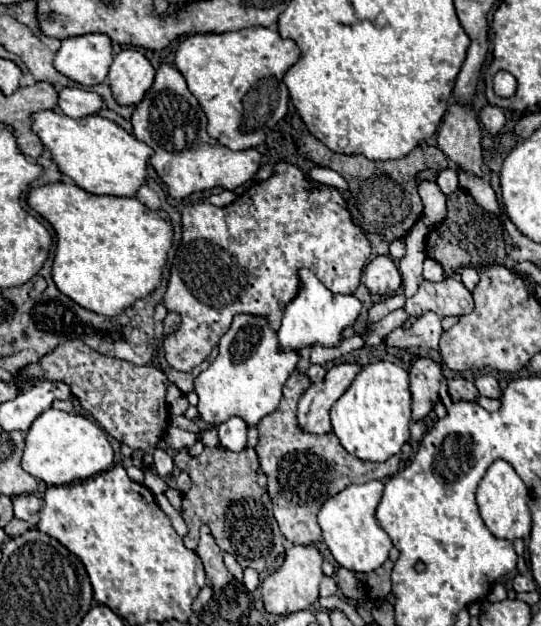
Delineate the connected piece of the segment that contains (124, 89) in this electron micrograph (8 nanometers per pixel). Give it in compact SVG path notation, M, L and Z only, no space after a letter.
M123 49L109 67L109 87L115 101L123 107L131 107L143 101L151 89L155 69L137 49Z

